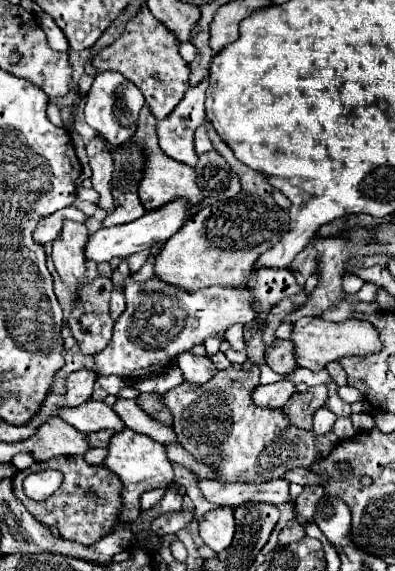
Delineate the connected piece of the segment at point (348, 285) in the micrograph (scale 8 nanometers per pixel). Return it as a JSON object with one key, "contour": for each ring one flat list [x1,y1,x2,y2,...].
{"contour":[[350,273,344,275,342,289,344,289,346,293,358,293,358,291,362,289,362,285,364,285,364,281,362,281,358,275,350,275]]}

